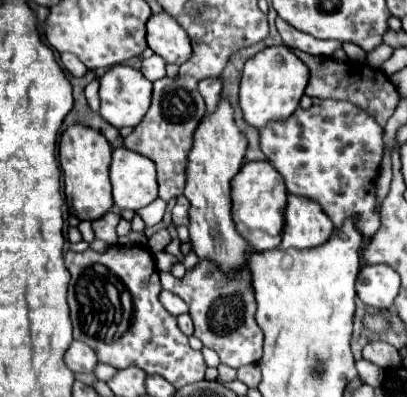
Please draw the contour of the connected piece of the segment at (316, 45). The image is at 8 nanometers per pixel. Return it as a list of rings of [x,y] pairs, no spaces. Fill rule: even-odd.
[[[279,16],[275,20],[275,25],[285,45],[312,55],[328,57],[328,55],[342,47],[342,43],[338,41],[319,40],[302,33],[286,23]]]

